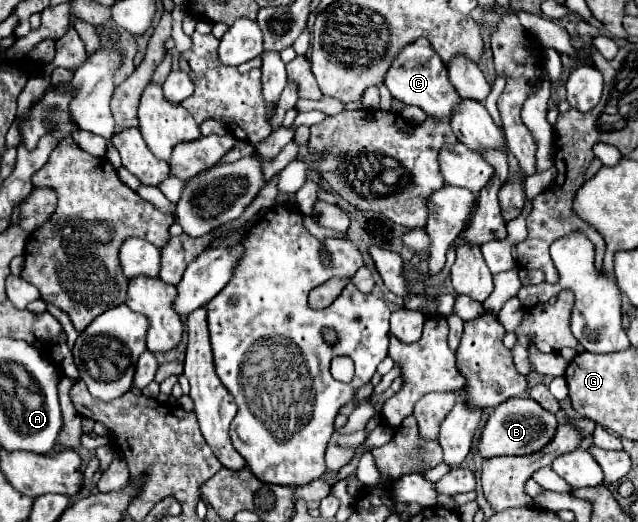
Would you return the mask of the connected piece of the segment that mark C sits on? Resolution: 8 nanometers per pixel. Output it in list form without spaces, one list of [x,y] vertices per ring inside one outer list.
[[[417,40],[415,44],[409,44],[397,58],[395,64],[387,72],[385,86],[393,94],[393,98],[401,100],[409,106],[419,106],[429,118],[433,120],[449,120],[453,110],[461,104],[459,94],[455,92],[453,84],[449,82],[447,68],[443,68],[443,62],[435,54],[435,50],[427,44],[427,40]]]

